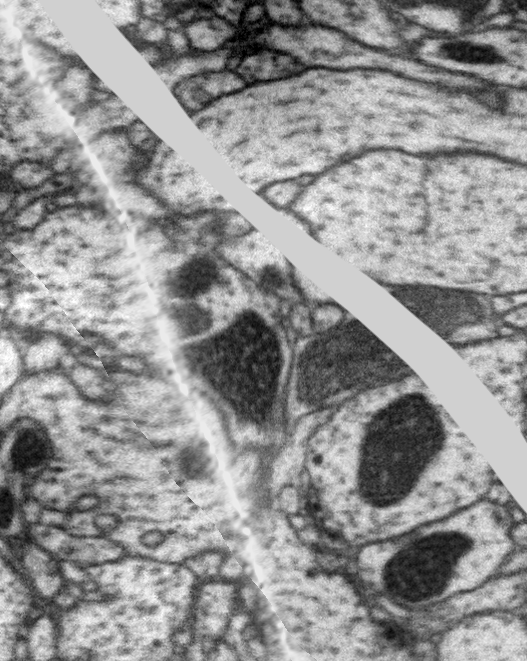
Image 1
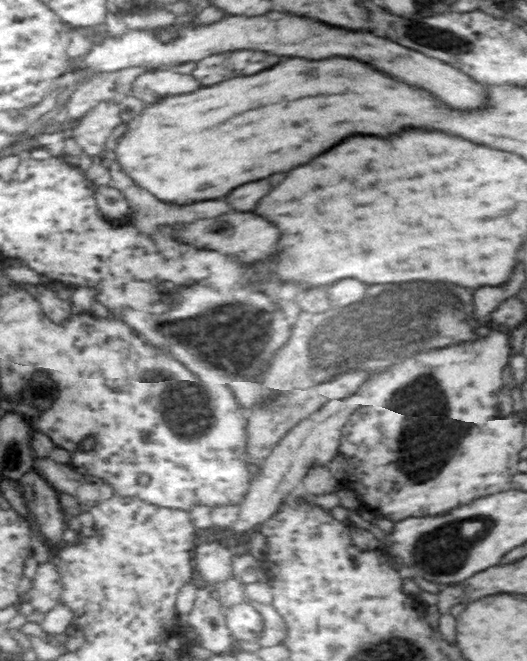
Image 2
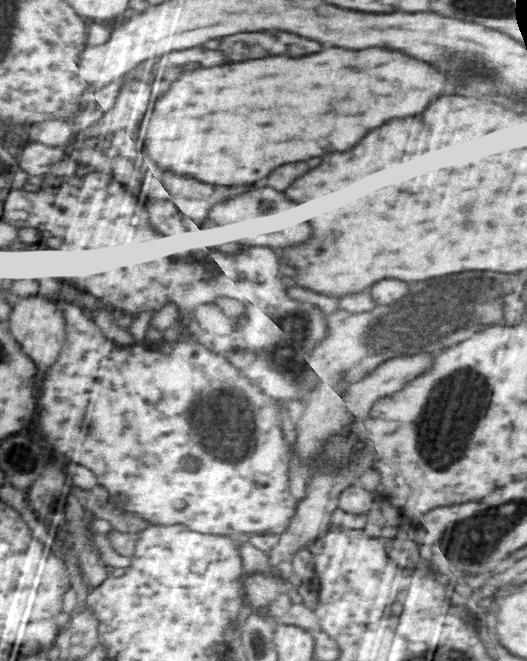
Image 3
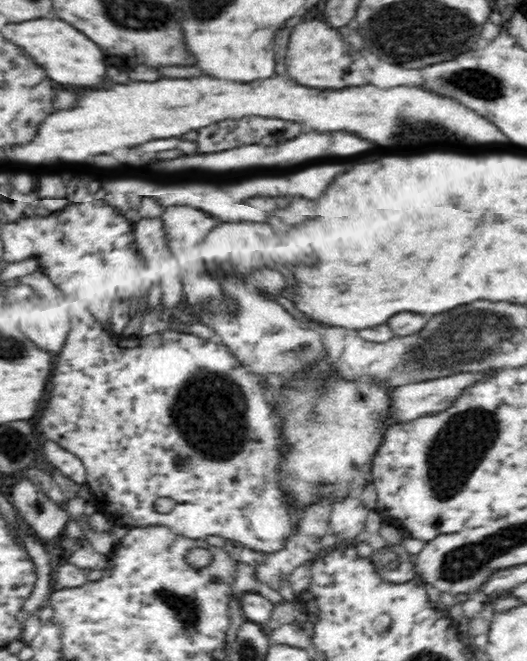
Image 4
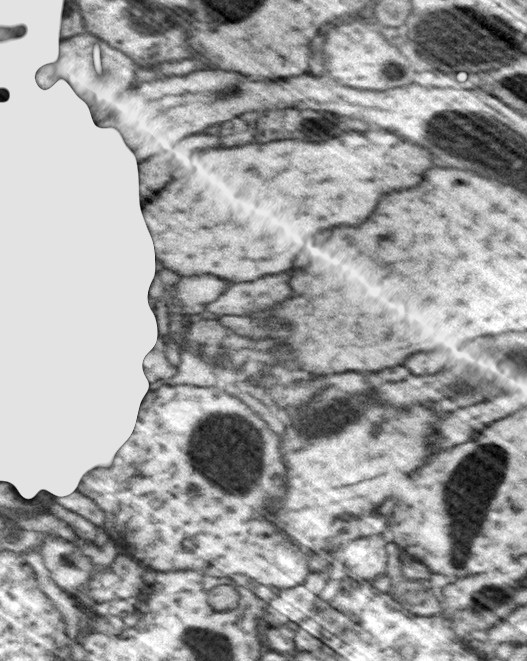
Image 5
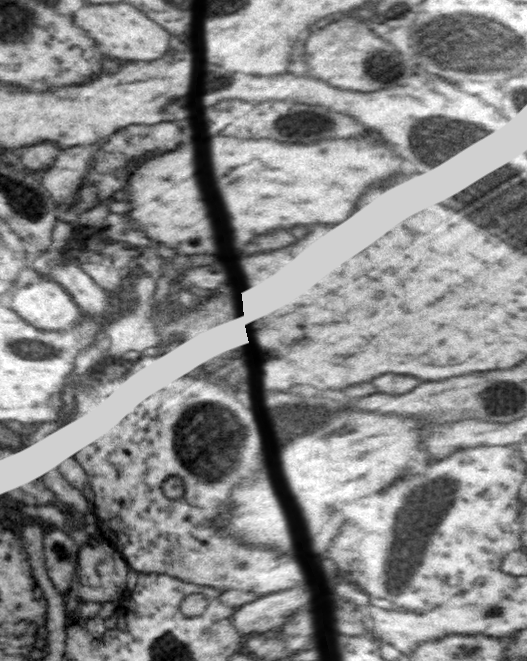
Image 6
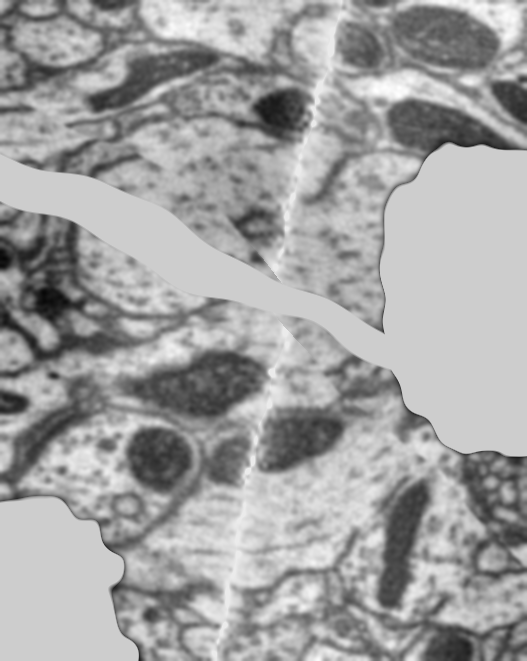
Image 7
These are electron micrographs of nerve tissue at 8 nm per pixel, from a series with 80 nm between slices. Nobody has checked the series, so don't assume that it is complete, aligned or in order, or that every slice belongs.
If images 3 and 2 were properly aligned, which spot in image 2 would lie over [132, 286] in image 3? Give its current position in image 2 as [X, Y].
[68, 258]

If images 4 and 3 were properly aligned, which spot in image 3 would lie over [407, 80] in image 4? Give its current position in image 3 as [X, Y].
[437, 5]

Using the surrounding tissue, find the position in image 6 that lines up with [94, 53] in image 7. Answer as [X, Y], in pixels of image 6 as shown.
[155, 51]

